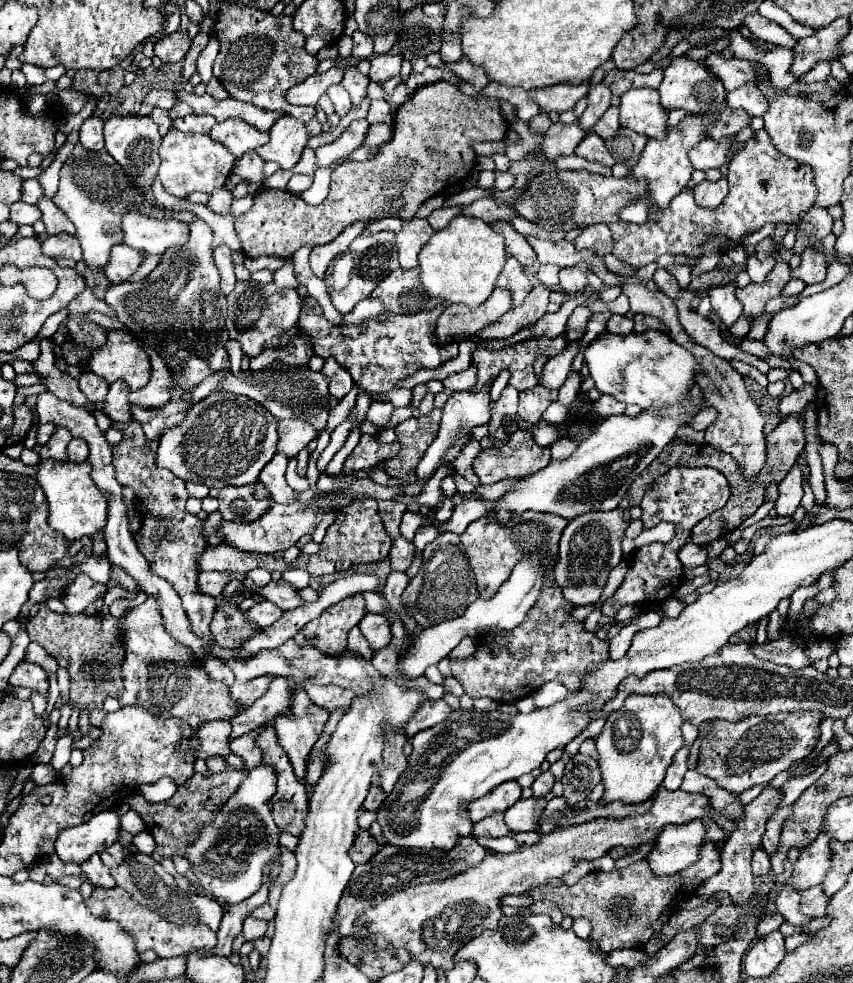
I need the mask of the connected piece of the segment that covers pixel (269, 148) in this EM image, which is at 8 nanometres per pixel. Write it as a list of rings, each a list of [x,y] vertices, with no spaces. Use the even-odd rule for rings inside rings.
[[[284,114],[270,128],[270,142],[262,148],[256,148],[256,154],[262,160],[278,162],[282,170],[288,170],[300,160],[306,142],[308,142],[308,132],[304,122]]]

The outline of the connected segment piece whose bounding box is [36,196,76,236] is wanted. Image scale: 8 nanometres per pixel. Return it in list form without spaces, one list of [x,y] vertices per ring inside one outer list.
[[[42,196],[36,206],[42,212],[42,222],[46,224],[46,234],[54,236],[54,234],[62,234],[62,232],[66,232],[66,234],[76,232],[74,224],[66,218],[66,214],[48,196]]]

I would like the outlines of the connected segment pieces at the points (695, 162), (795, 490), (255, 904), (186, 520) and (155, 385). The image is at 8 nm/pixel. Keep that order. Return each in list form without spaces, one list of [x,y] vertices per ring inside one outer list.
[[[712,138],[702,140],[700,144],[696,144],[696,148],[692,148],[690,162],[696,170],[710,170],[710,168],[720,168],[726,160],[726,150],[730,148],[730,138],[722,140],[722,142],[714,142]]]
[[[794,466],[788,472],[788,476],[780,482],[778,490],[780,490],[780,496],[776,500],[774,510],[778,512],[778,516],[792,516],[804,494],[802,492],[802,472],[798,466]]]
[[[262,884],[260,890],[250,896],[248,900],[234,904],[234,906],[226,906],[220,930],[218,934],[218,946],[212,952],[200,952],[200,954],[218,954],[218,956],[230,956],[232,954],[232,940],[242,932],[242,922],[244,918],[254,910],[260,908],[264,902],[268,900],[268,884]]]
[[[130,422],[124,428],[122,442],[112,448],[116,478],[122,486],[130,486],[138,500],[138,512],[142,514],[142,528],[136,532],[140,552],[146,556],[150,568],[160,578],[168,580],[182,598],[184,612],[190,620],[192,632],[198,636],[212,636],[210,622],[216,612],[216,600],[198,592],[198,556],[204,552],[206,542],[202,536],[202,522],[184,510],[188,492],[184,482],[168,470],[160,470],[154,462],[158,440],[146,440],[138,422]]]
[[[140,342],[140,346],[146,350],[146,354],[150,358],[152,374],[150,374],[150,382],[144,388],[132,392],[128,396],[128,400],[130,400],[130,404],[136,404],[136,406],[142,406],[142,408],[148,408],[148,410],[160,410],[164,406],[164,402],[170,400],[172,378],[170,378],[166,364],[156,354],[156,350],[150,348],[148,344],[142,344],[142,342]]]

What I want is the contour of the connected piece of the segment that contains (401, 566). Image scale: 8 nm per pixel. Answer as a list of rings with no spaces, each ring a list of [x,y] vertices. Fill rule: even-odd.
[[[404,536],[396,538],[390,548],[390,560],[392,560],[392,570],[406,572],[414,560],[414,544],[408,542]]]

